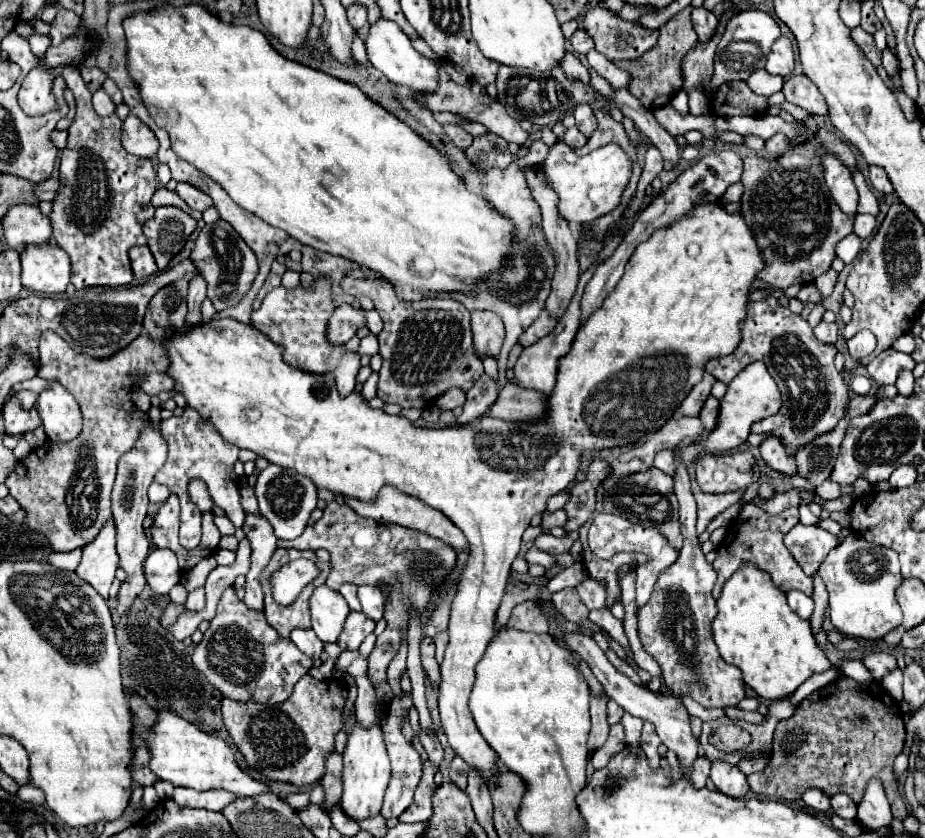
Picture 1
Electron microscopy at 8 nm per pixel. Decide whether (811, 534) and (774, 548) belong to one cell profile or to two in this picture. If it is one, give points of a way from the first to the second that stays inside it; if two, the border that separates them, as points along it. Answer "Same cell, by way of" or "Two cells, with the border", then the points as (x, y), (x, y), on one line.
Two cells, with the border (799, 522), (784, 535), (783, 542), (788, 551), (794, 556), (794, 559), (800, 564), (804, 573), (811, 576)

